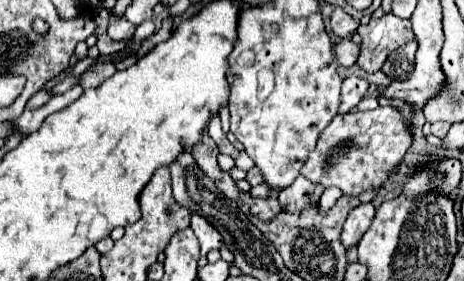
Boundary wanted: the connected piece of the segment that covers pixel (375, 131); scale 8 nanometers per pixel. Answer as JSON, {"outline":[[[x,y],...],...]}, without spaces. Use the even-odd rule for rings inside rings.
{"outline":[[[378,106],[372,112],[354,112],[354,114],[338,114],[332,124],[320,134],[316,148],[308,156],[306,164],[302,166],[302,176],[308,180],[322,184],[324,188],[336,186],[348,196],[358,196],[364,190],[370,188],[382,188],[382,184],[388,178],[388,170],[394,168],[406,154],[406,150],[412,146],[414,134],[410,122],[404,122],[404,116],[392,108],[392,106]]]}

